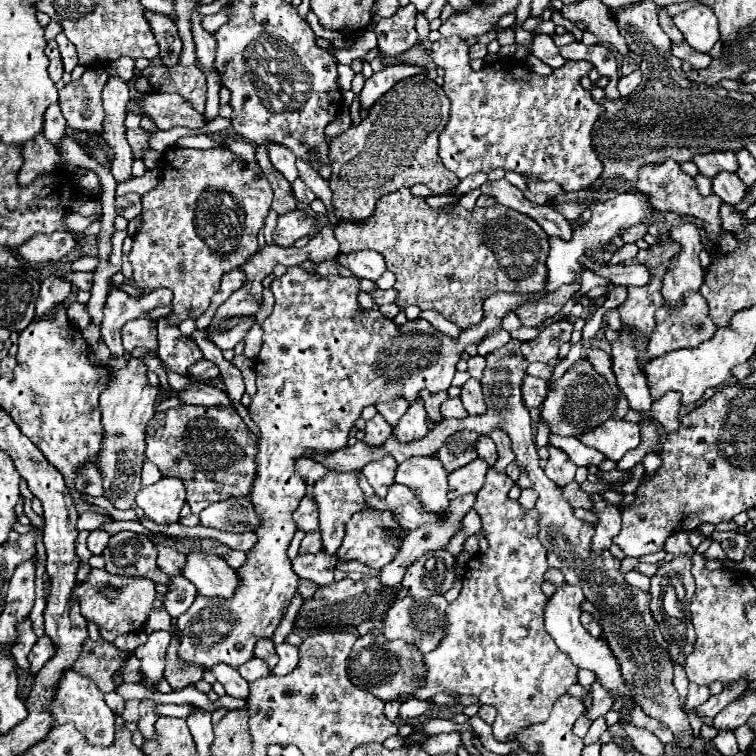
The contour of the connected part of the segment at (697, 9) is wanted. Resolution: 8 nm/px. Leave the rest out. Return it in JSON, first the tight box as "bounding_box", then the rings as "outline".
{"bounding_box":[673,5,719,53],"outline":[[[695,5],[675,15],[673,23],[683,33],[685,41],[699,53],[709,53],[719,39],[717,17],[707,5]]]}

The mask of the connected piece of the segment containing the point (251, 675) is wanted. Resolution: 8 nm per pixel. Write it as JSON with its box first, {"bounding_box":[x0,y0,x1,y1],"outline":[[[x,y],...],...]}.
{"bounding_box":[237,657,271,683],"outline":[[[257,657],[249,659],[249,663],[243,663],[237,671],[239,671],[239,675],[241,675],[247,683],[253,683],[255,679],[265,677],[265,675],[271,673],[269,667],[265,667],[265,663],[261,663],[261,659],[257,659]]]}

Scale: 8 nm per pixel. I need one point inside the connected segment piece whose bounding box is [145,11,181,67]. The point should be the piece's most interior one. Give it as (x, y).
(163, 27)

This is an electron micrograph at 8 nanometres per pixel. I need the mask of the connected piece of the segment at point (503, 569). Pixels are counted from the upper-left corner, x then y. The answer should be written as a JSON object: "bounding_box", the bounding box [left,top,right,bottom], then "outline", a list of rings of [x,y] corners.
{"bounding_box":[417,469,579,743],"outline":[[[495,469],[487,471],[485,485],[477,493],[477,501],[473,505],[475,513],[479,515],[483,527],[483,535],[489,541],[489,549],[473,555],[463,575],[463,589],[459,597],[447,605],[447,631],[441,643],[425,655],[427,667],[427,683],[425,687],[417,689],[419,699],[431,699],[437,693],[453,691],[459,695],[475,695],[481,705],[493,705],[499,715],[493,725],[493,737],[501,743],[513,741],[521,729],[543,723],[553,703],[559,695],[567,693],[567,687],[577,683],[579,667],[573,667],[567,655],[557,651],[551,635],[545,631],[543,625],[543,609],[549,599],[541,591],[541,583],[545,581],[543,575],[549,569],[545,549],[537,539],[539,533],[539,513],[537,509],[523,511],[517,501],[509,499],[511,479],[505,473]]]}

